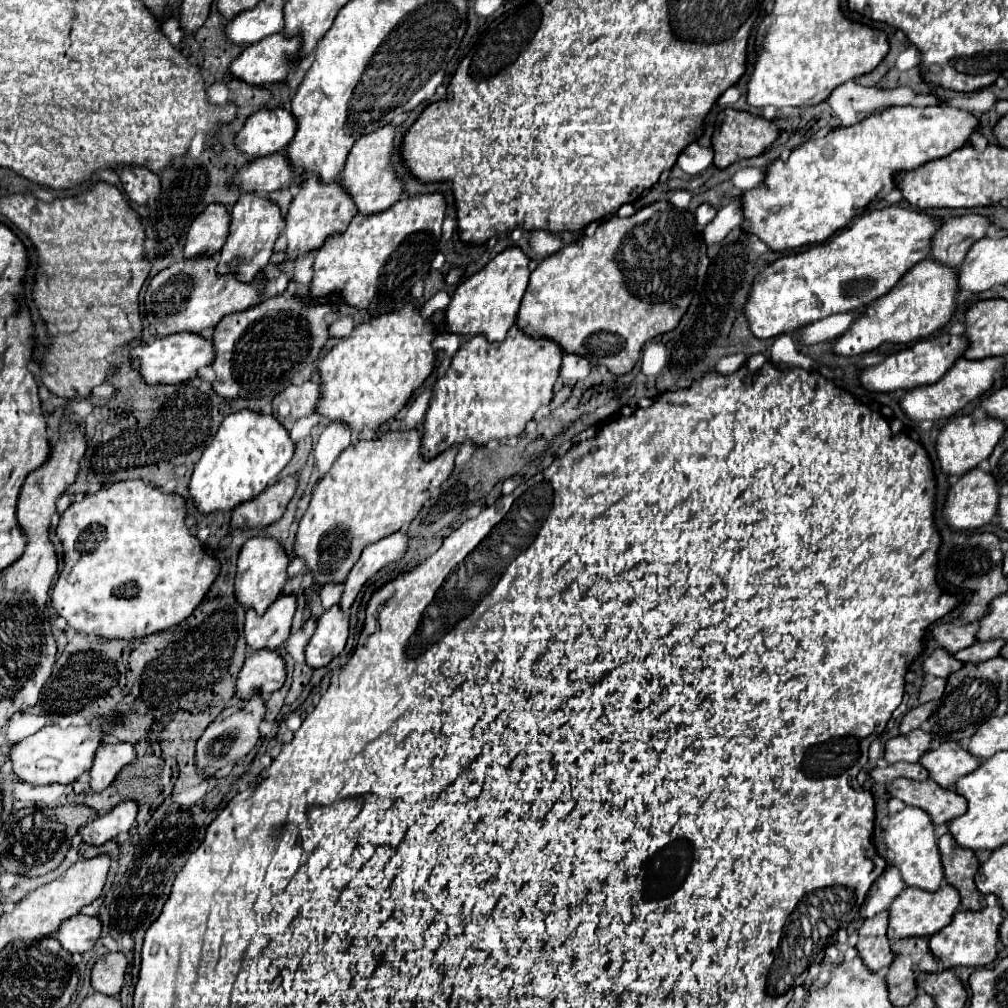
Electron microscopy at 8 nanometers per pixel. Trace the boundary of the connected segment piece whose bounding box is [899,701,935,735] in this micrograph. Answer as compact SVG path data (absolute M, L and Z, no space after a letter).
M931 701L931 703L923 703L923 705L911 709L911 711L903 717L899 731L905 735L905 733L909 733L911 729L917 729L925 719L929 719L929 715L933 713L933 709L935 709L935 703L933 703L933 701Z

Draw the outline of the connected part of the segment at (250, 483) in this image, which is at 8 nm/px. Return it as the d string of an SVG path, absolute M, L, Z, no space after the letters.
M241 409L221 423L215 439L195 465L189 493L201 513L231 511L249 497L257 497L273 483L281 469L291 461L293 453L295 443L291 441L289 431L273 415Z

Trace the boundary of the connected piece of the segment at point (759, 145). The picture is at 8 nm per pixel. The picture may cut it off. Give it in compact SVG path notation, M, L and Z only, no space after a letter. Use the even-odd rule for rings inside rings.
M725 109L721 113L719 125L713 133L713 151L715 151L715 159L713 165L723 169L729 167L731 163L743 159L743 157L755 157L761 155L777 137L779 137L779 127L773 121L767 121L763 117L755 117L751 113L745 111L737 111L737 109Z

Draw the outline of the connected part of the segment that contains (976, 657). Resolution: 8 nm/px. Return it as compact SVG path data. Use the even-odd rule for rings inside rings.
M979 641L967 649L961 649L959 653L955 653L955 657L961 661L967 661L967 663L989 661L1001 653L1003 645L1005 645L1005 641Z

